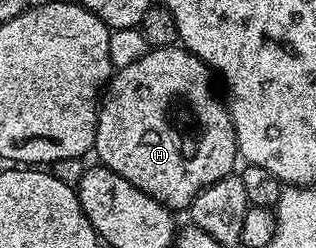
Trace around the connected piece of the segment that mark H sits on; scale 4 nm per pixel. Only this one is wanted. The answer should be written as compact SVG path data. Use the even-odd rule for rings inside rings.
M175 44L173 46L160 46L147 49L146 54L140 56L140 60L136 60L136 64L128 64L128 68L117 71L109 79L108 85L101 95L98 108L98 127L96 128L93 148L93 153L95 155L98 154L97 161L101 165L107 166L112 172L124 176L124 180L128 180L128 184L140 188L140 192L152 196L152 200L164 204L171 212L179 212L178 210L185 211L194 203L196 196L200 192L204 192L204 188L216 184L216 180L227 178L229 174L235 173L236 166L234 167L234 161L237 163L240 158L238 141L234 135L234 119L230 117L229 105L225 101L222 103L221 96L214 91L213 81L215 82L215 79L212 77L210 67L181 45Z

